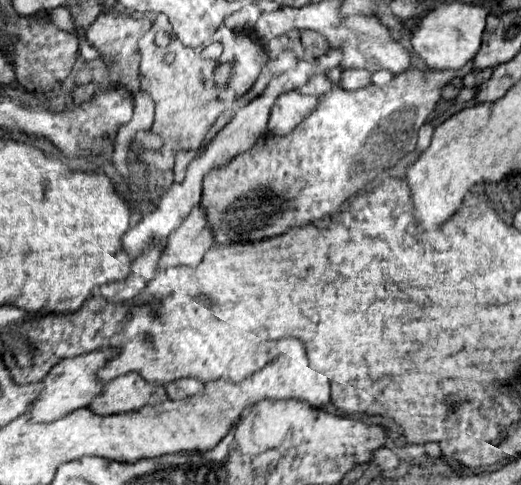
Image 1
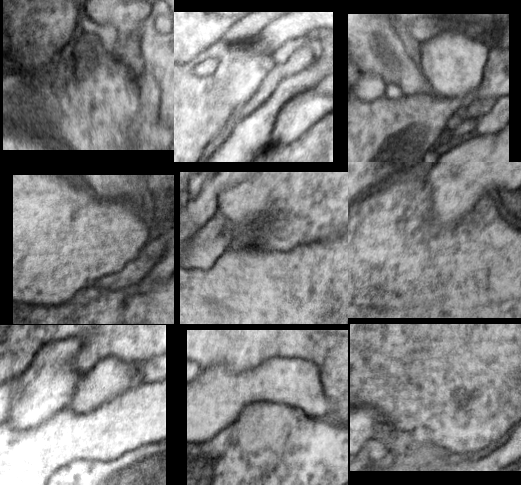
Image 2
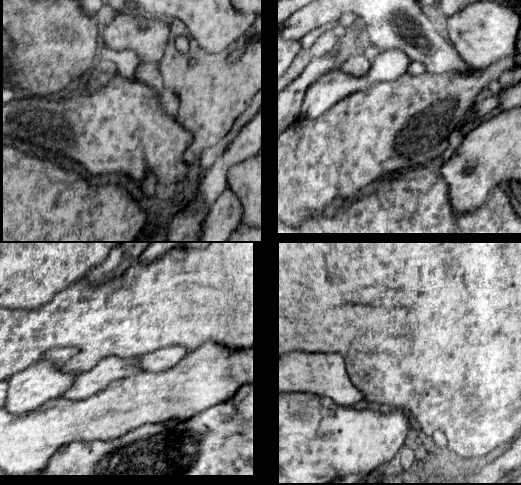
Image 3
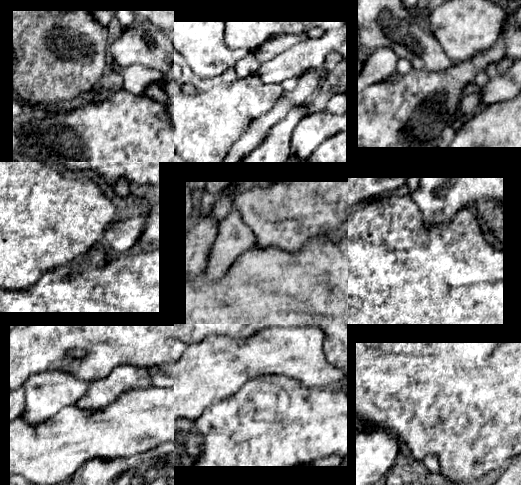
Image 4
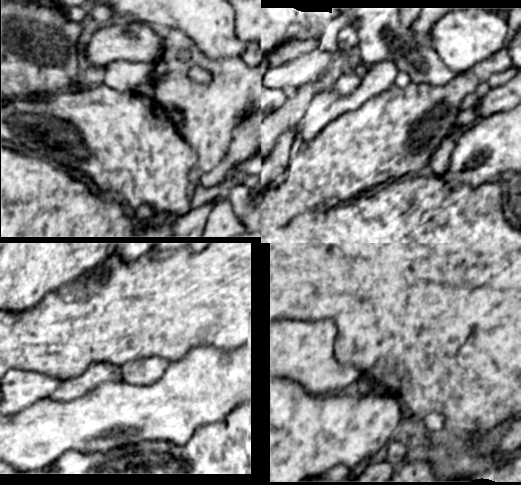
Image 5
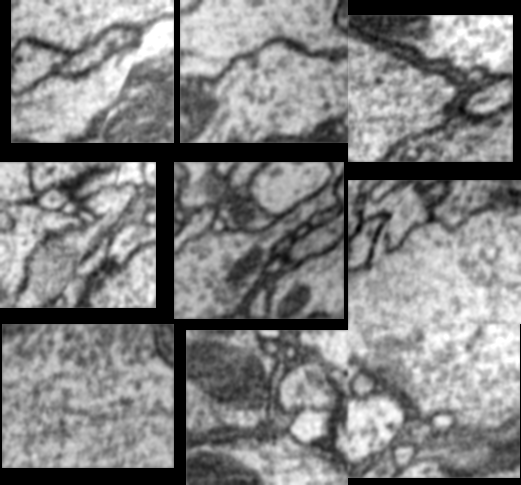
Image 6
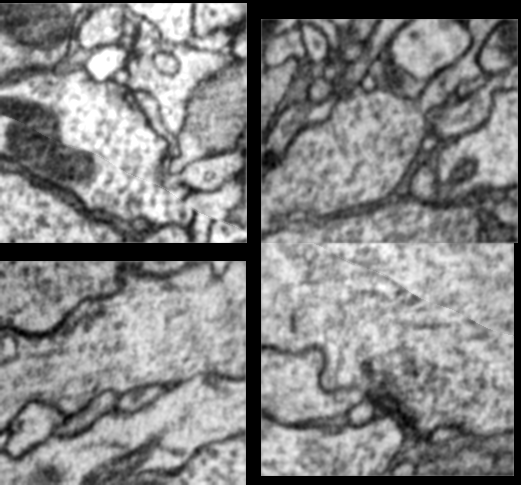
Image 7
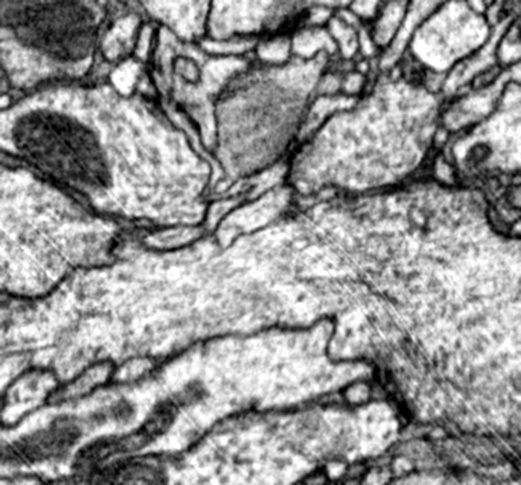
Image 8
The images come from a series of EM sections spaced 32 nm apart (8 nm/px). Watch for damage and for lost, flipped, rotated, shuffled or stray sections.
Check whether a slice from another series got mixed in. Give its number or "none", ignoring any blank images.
none

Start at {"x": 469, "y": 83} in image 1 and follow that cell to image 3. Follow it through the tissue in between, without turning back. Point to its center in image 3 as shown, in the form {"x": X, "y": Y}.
{"x": 515, "y": 75}

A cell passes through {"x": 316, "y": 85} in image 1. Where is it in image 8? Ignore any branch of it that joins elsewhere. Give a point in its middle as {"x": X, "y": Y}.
{"x": 355, "y": 83}

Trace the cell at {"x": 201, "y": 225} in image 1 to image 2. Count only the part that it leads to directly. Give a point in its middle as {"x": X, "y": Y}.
{"x": 213, "y": 240}

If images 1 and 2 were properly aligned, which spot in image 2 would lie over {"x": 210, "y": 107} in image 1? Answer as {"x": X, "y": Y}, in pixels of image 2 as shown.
{"x": 202, "y": 129}

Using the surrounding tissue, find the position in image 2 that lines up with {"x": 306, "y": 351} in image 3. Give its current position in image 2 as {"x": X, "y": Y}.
{"x": 285, "y": 355}

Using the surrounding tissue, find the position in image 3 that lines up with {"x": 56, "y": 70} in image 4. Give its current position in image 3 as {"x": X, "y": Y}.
{"x": 47, "y": 55}

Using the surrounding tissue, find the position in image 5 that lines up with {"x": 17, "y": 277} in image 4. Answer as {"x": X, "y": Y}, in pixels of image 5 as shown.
{"x": 21, "y": 299}

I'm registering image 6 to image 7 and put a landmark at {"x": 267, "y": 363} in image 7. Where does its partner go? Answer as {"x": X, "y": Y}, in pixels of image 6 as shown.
{"x": 286, "y": 0}

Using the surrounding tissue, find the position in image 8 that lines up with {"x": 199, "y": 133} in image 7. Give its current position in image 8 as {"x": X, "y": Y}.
{"x": 239, "y": 152}

